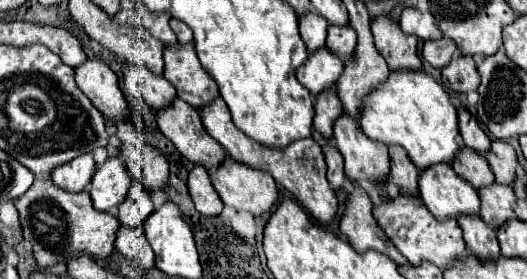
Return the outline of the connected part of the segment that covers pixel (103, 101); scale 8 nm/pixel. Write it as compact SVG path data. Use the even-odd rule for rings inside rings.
M88 58L84 66L78 66L76 86L104 114L108 128L112 128L116 120L130 120L130 110L118 88L118 78L104 62Z

